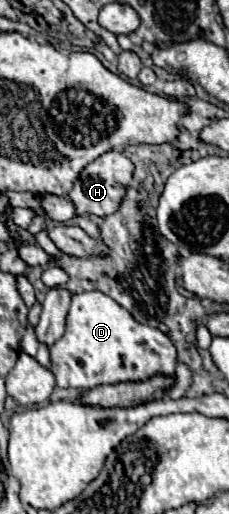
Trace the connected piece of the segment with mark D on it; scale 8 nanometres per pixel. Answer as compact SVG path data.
M86 291L72 297L66 333L50 347L50 359L58 387L92 389L102 383L148 381L154 375L174 377L178 351L166 333L138 323L128 309L122 309L106 293Z

